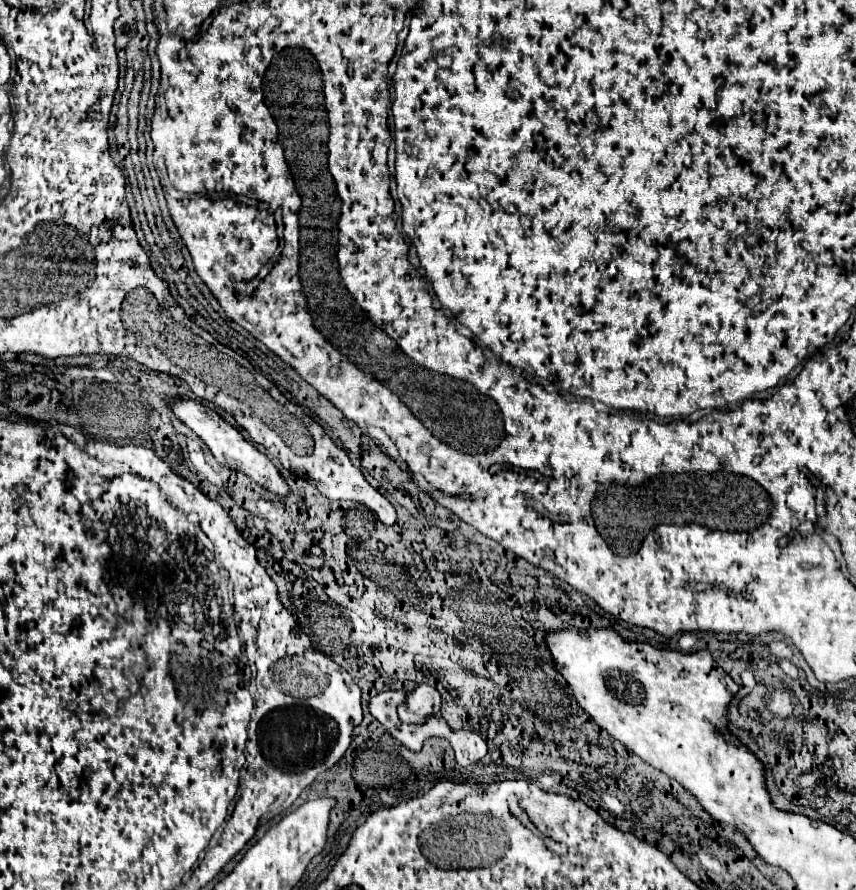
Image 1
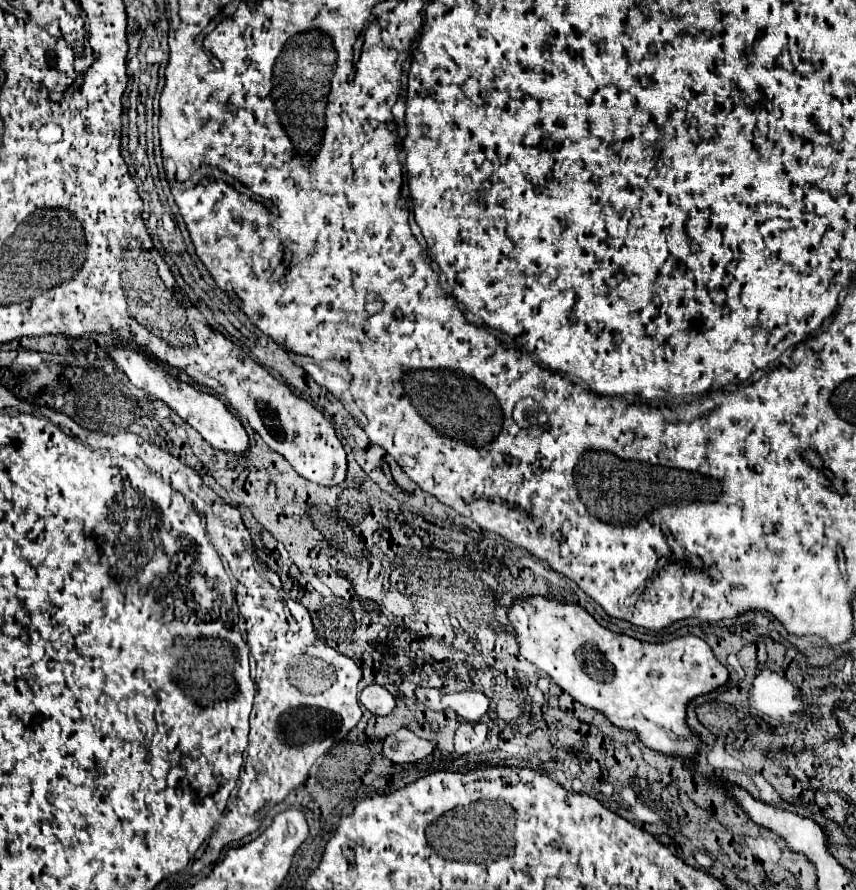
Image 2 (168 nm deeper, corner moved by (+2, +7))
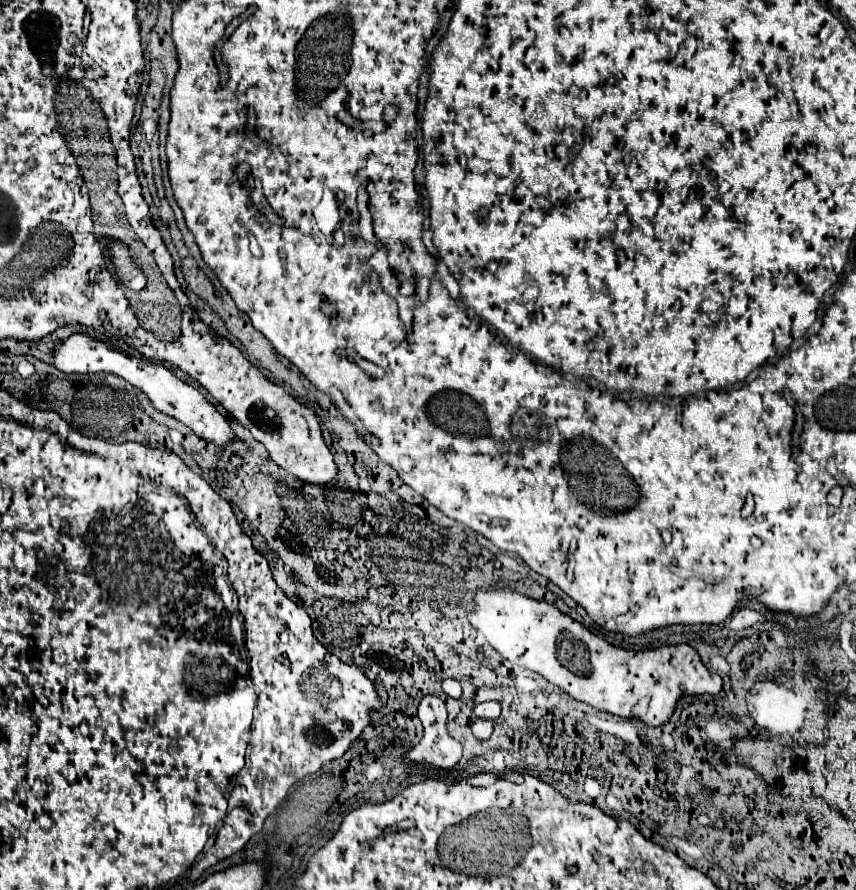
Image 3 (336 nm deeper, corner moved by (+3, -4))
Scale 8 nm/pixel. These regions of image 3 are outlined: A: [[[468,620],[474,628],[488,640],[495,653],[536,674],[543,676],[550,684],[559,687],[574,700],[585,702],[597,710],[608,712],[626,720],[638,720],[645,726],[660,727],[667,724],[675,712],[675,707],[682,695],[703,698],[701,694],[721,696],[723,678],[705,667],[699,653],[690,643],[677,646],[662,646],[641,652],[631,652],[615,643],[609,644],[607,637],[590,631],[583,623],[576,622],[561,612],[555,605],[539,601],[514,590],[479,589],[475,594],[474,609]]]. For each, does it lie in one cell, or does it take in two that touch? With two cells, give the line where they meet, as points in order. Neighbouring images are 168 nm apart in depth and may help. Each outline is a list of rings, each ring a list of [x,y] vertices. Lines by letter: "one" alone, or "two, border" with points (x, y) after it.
A: one

